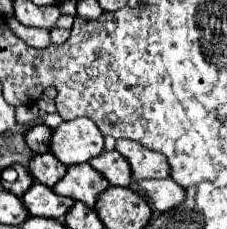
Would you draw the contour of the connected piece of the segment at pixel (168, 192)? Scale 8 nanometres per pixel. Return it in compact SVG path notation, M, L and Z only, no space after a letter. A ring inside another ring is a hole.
M141 179L137 183L145 191L153 207L161 213L183 201L183 189L175 187L175 181L171 179Z

